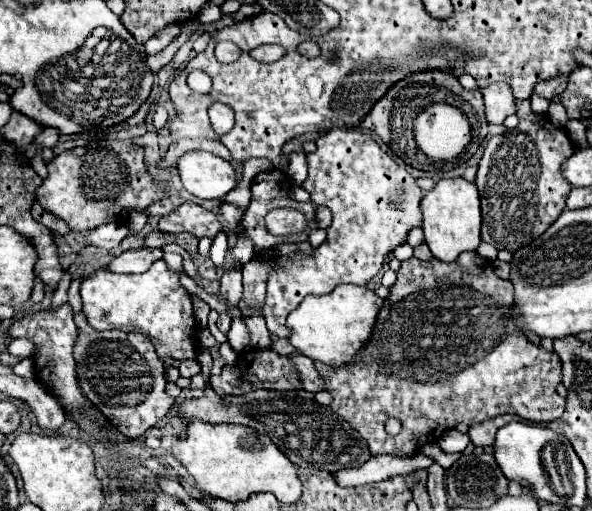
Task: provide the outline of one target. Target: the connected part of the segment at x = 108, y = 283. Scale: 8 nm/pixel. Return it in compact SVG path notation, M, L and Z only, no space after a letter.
M162 259L154 261L152 267L140 275L128 275L128 273L112 273L106 267L94 269L88 277L84 277L80 285L82 295L82 313L88 319L88 325L94 329L122 329L128 333L142 333L152 341L156 347L156 353L162 357L170 355L172 359L196 359L198 349L198 325L192 315L192 299L190 293L180 285L178 273L170 271Z

